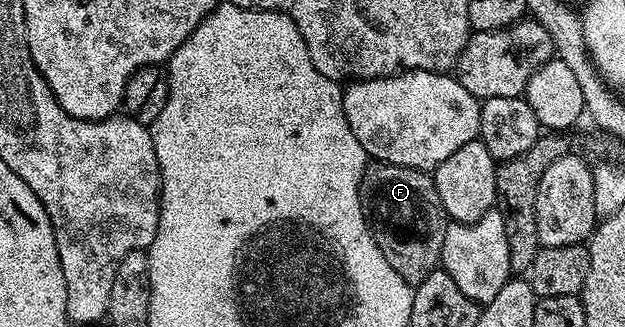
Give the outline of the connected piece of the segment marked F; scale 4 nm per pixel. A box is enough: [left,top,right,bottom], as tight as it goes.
[359,162,449,285]

